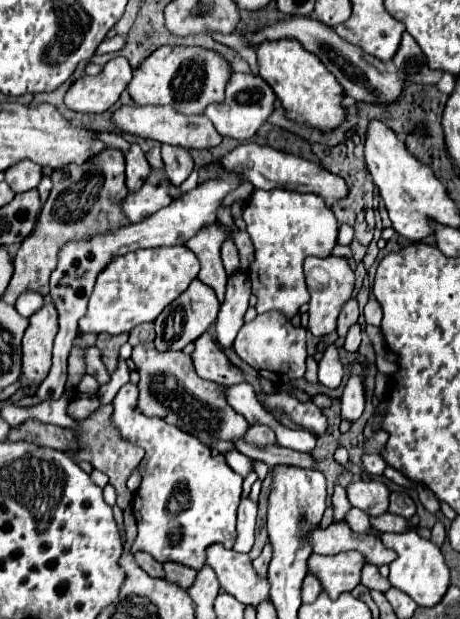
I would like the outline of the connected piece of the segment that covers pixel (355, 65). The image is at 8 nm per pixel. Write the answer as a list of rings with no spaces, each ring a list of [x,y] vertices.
[[[292,17],[292,19],[286,19],[286,21],[280,21],[280,23],[274,23],[254,35],[246,35],[248,41],[252,45],[258,45],[262,43],[264,39],[280,39],[280,37],[294,37],[294,39],[300,39],[300,43],[312,51],[314,55],[318,55],[322,59],[322,63],[326,65],[326,69],[330,73],[334,73],[334,77],[338,79],[338,83],[344,87],[346,95],[354,97],[356,101],[366,101],[366,103],[390,103],[390,101],[396,101],[400,97],[400,91],[402,91],[402,79],[398,73],[388,73],[384,63],[380,63],[378,59],[372,59],[372,55],[360,51],[360,47],[340,39],[336,35],[334,29],[326,27],[324,23],[320,21],[314,21],[314,19],[308,19],[308,17]]]

